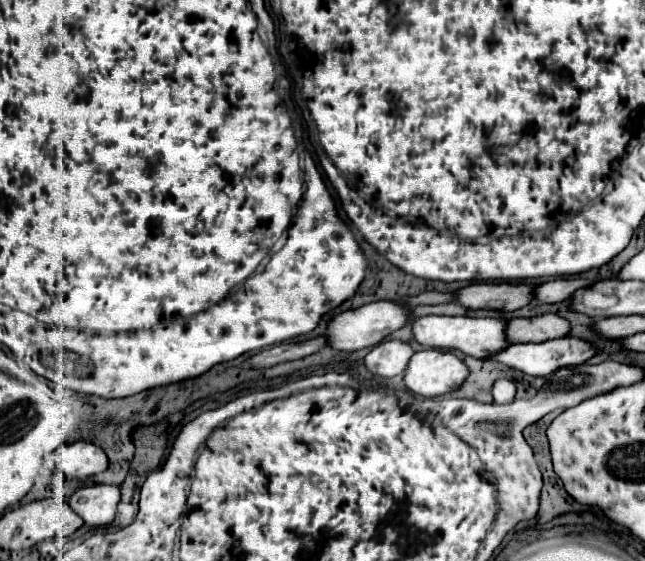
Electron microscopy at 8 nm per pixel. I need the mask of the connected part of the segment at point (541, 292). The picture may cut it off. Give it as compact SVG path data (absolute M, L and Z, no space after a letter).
M554 279L538 285L534 289L534 299L540 303L562 303L566 301L576 289L590 285L586 279Z

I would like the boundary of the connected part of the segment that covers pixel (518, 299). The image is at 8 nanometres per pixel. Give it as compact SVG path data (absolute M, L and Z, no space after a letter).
M474 283L458 289L456 303L464 309L478 311L516 311L532 301L530 285L510 285L510 283Z

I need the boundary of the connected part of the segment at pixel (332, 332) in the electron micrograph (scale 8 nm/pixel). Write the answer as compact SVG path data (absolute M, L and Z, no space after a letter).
M376 301L376 303L368 303L368 305L362 305L352 311L344 311L328 321L326 331L324 331L326 347L338 349L338 351L360 351L364 347L374 347L384 337L388 337L390 333L400 329L406 323L408 313L410 313L408 307L402 307L394 301Z

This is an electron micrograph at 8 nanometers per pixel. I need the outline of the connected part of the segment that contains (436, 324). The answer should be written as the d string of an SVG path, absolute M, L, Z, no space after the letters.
M428 315L428 317L418 317L412 323L412 335L414 339L428 347L428 349L442 349L442 351L460 351L464 355L472 355L472 357L490 357L498 351L502 351L504 347L508 347L506 339L504 339L504 329L506 329L506 321L502 319L472 319L472 317L436 317L436 315Z

